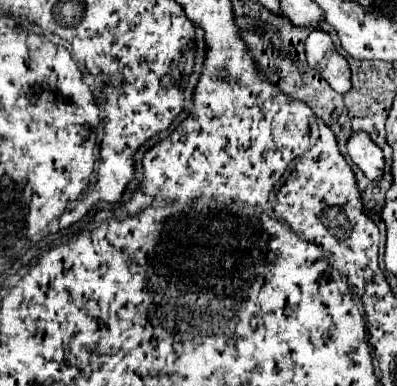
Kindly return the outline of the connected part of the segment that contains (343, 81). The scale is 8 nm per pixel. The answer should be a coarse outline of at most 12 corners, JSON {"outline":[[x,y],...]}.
{"outline":[[323,30],[305,42],[307,62],[329,86],[347,94],[351,70]]}

